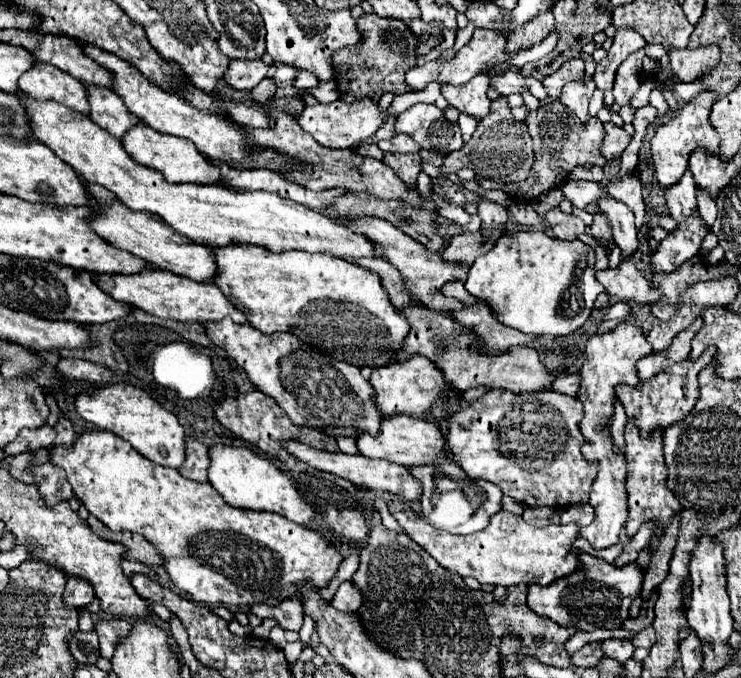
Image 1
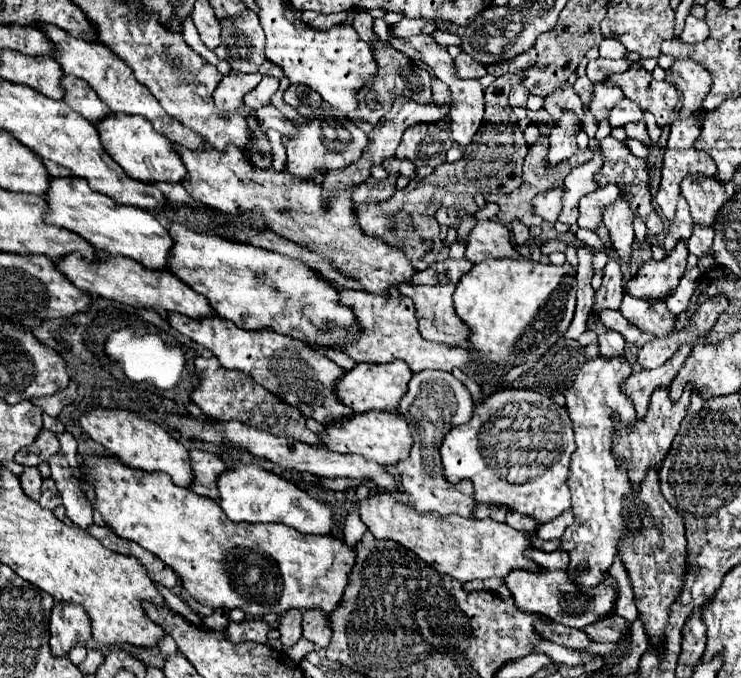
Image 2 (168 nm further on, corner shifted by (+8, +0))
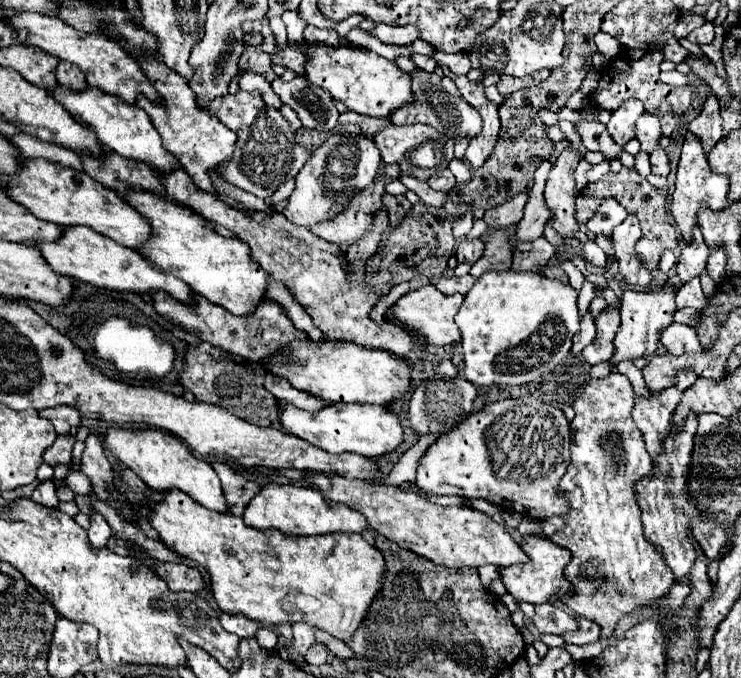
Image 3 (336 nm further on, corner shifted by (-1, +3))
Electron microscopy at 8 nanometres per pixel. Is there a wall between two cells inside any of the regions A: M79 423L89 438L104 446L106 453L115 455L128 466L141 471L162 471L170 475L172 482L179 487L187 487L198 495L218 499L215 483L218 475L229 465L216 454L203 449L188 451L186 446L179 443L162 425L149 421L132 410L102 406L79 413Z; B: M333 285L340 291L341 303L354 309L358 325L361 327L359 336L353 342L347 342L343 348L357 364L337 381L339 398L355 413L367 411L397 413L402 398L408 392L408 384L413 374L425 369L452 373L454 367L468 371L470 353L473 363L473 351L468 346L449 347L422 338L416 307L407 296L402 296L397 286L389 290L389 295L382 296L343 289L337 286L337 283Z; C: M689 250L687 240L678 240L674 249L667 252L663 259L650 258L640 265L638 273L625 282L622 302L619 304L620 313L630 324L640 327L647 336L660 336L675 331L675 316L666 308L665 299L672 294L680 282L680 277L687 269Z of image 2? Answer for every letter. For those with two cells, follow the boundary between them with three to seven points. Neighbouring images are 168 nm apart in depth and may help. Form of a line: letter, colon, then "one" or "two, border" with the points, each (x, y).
A: two, border (189, 451), (188, 456), (192, 474), (189, 487)
B: two, border (357, 363), (385, 363), (397, 358), (404, 361), (413, 373)
C: two, border (625, 290), (634, 296), (661, 298), (663, 300)

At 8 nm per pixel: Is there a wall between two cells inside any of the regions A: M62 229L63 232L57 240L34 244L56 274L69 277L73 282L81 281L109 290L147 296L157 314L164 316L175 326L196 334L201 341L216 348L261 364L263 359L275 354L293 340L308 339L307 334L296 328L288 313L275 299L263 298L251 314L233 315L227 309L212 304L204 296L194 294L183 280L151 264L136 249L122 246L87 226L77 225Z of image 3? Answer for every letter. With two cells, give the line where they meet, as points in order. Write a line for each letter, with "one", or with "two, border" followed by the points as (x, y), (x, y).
A: two, border (194, 294), (189, 302), (180, 301), (162, 290), (150, 291), (146, 295)

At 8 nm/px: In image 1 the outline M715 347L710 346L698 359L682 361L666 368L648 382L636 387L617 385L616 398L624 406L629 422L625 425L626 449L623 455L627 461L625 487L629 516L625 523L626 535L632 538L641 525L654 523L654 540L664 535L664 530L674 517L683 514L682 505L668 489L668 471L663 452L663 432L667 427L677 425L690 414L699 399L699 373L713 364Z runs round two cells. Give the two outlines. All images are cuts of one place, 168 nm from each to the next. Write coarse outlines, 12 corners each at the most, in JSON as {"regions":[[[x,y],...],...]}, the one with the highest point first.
{"regions":[[[715,347],[633,388],[616,386],[643,439],[681,423]],[[625,426],[626,535],[664,535],[682,505],[667,486],[663,432]]]}

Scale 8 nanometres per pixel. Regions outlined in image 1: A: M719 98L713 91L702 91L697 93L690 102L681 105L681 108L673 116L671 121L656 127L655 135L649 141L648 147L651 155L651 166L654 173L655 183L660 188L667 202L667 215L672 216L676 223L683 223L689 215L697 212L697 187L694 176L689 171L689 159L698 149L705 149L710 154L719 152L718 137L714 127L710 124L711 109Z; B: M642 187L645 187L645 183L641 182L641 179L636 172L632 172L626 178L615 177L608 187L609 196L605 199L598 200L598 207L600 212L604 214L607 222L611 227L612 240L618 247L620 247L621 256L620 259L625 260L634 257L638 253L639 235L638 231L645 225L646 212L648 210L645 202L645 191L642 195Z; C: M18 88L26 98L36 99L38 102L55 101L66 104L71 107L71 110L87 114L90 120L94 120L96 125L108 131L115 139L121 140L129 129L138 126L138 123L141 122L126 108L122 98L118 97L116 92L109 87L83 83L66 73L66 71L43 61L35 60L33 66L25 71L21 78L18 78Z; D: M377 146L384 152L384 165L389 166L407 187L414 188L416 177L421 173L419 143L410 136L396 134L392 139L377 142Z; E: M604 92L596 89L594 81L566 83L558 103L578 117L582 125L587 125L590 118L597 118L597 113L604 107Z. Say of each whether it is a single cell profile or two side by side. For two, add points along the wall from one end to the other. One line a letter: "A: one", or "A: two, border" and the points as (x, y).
A: two, border (688, 170), (677, 182), (663, 190)
B: two, border (609, 196), (620, 200), (633, 214), (634, 226), (637, 232)
C: two, border (83, 83), (89, 105), (87, 114)
D: two, border (417, 153), (389, 152), (384, 154)
E: two, border (595, 88), (587, 103), (588, 114), (591, 117)

